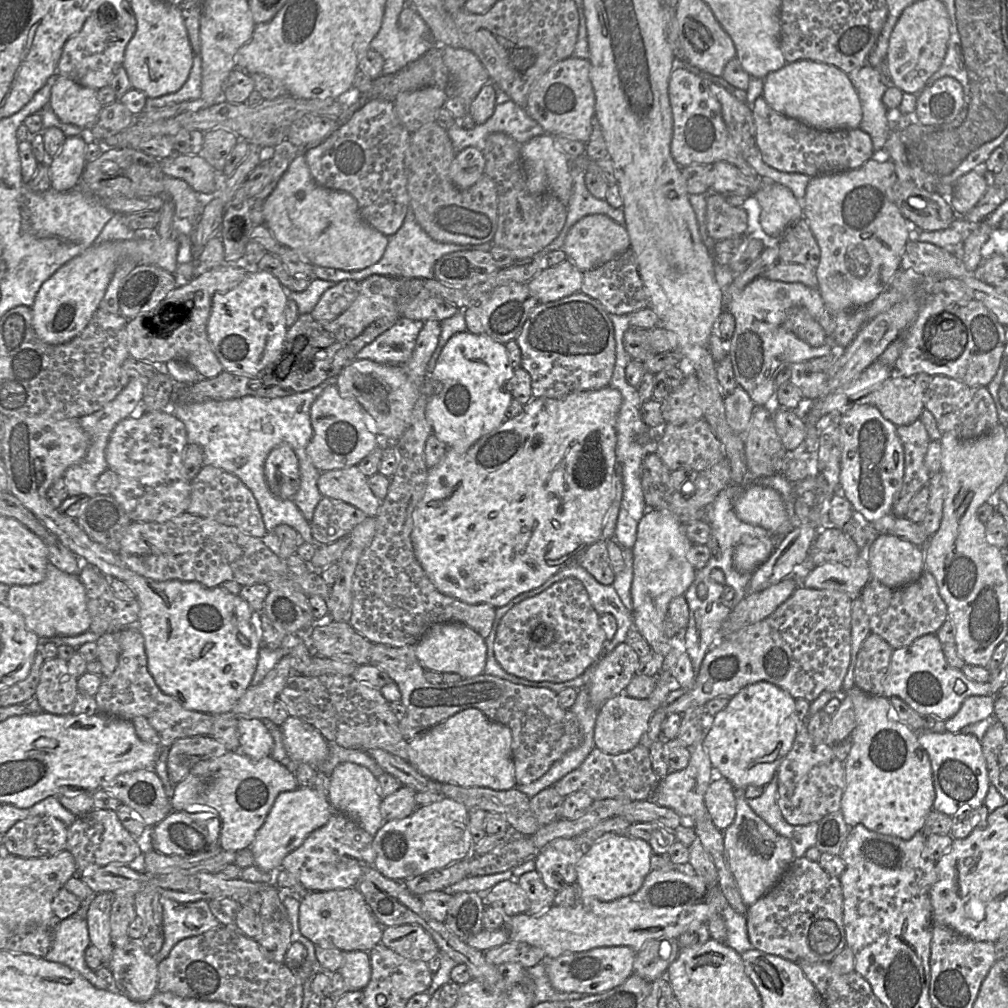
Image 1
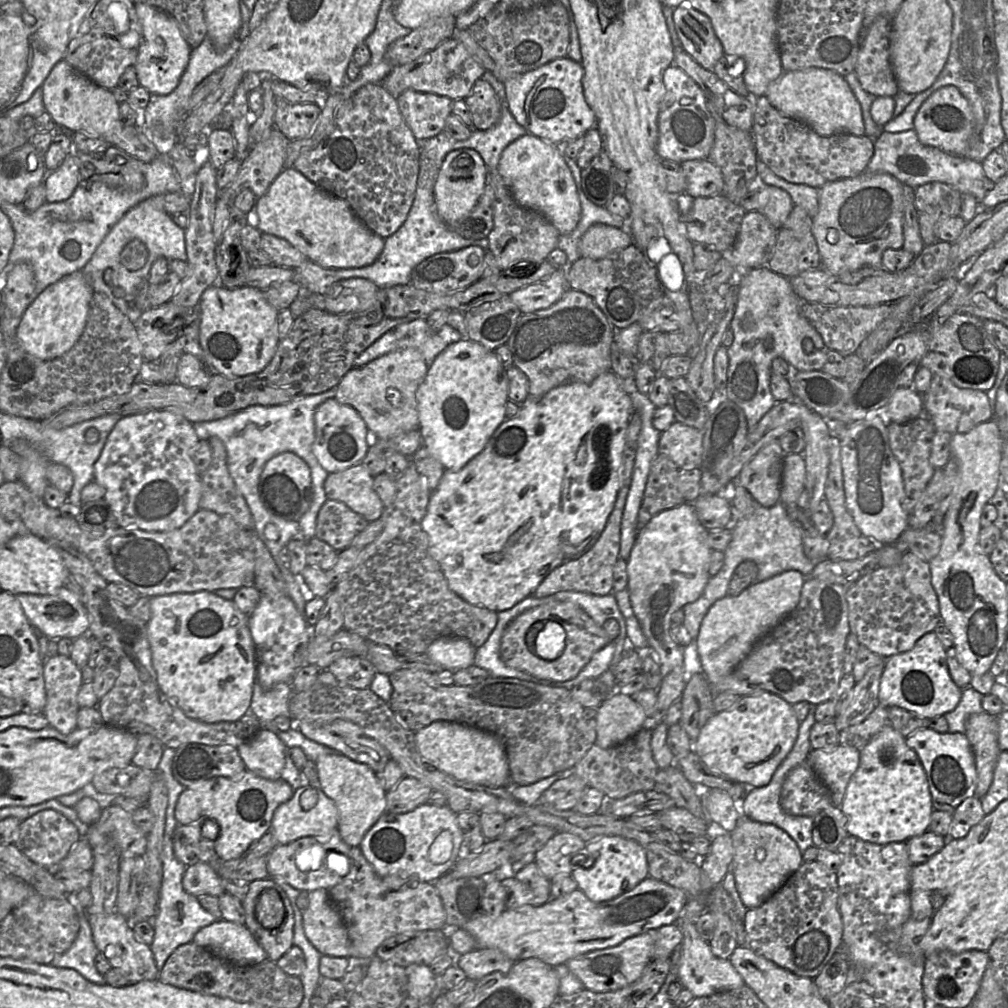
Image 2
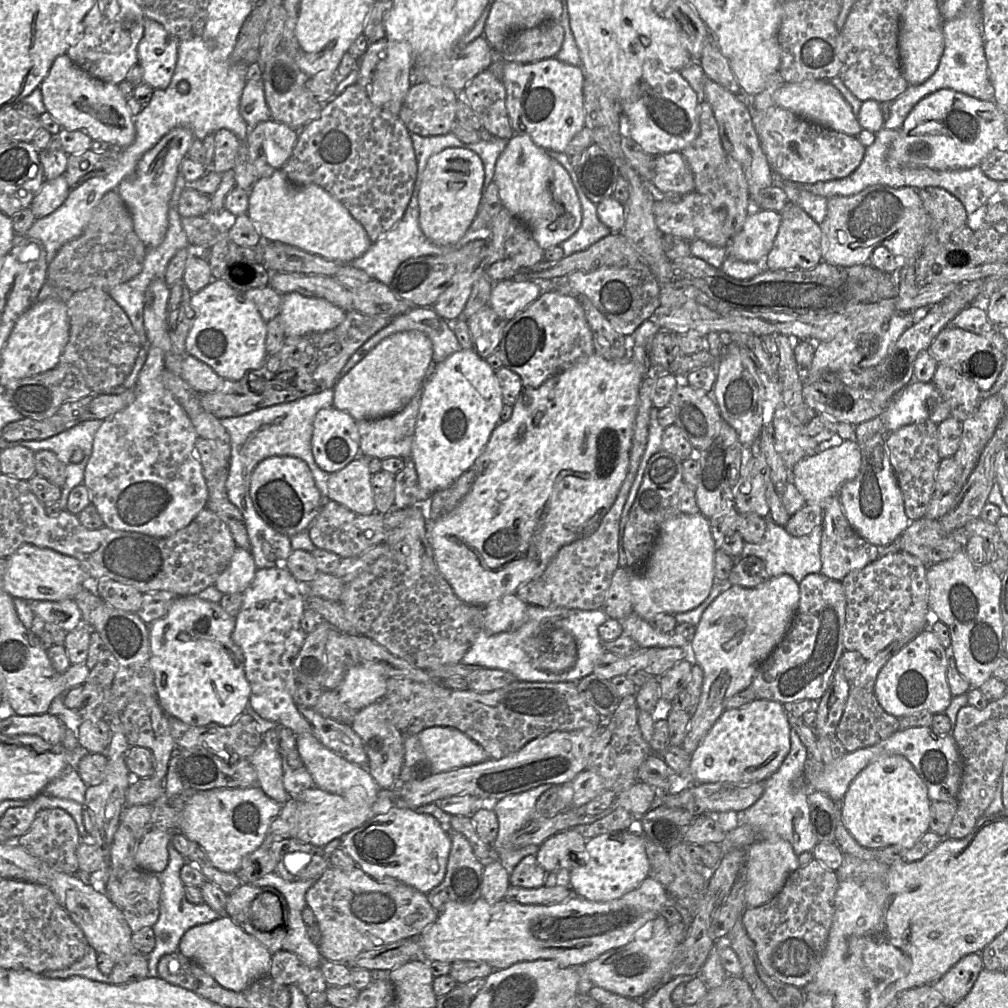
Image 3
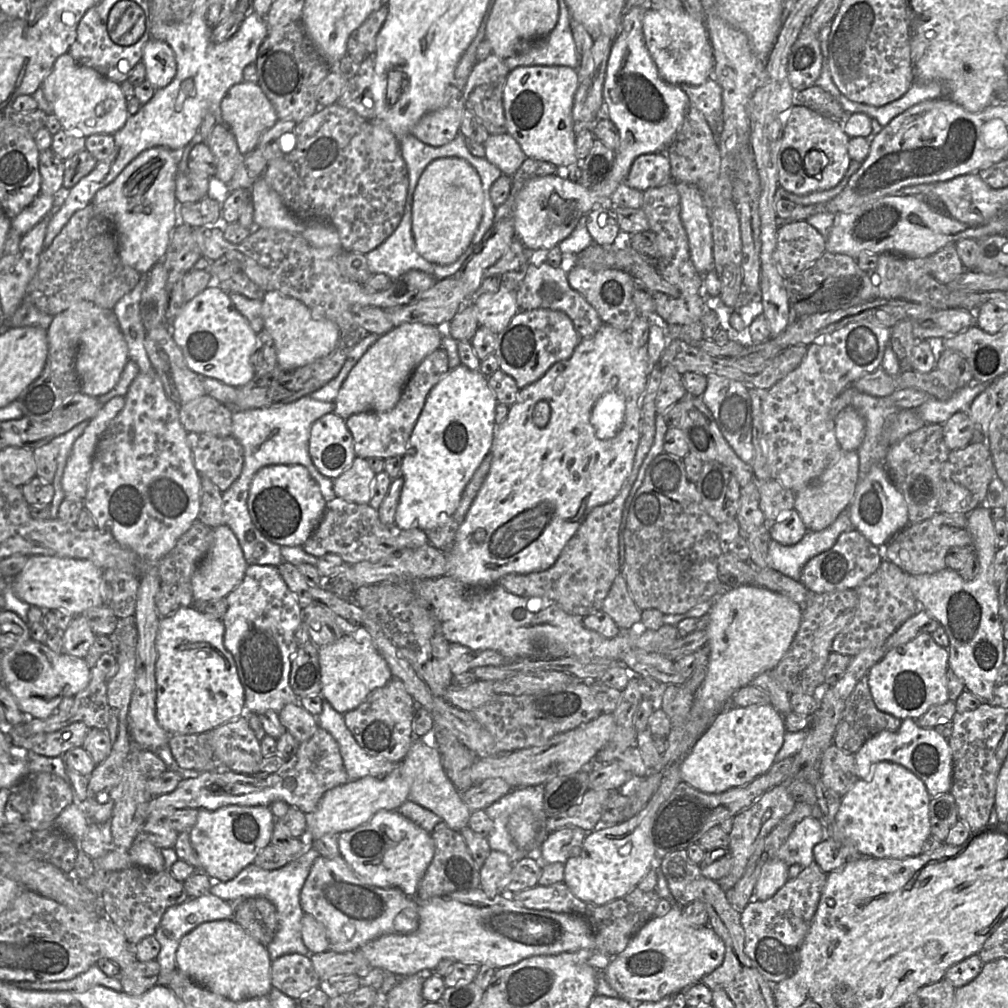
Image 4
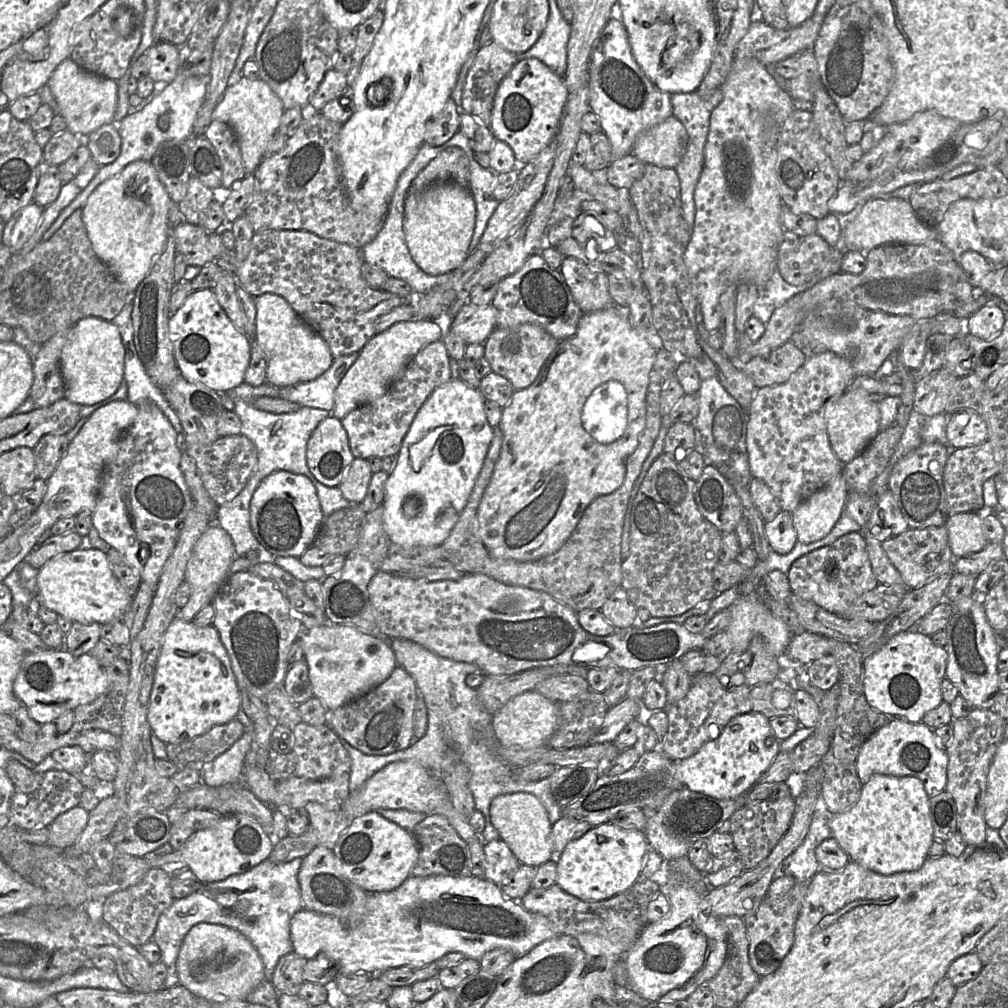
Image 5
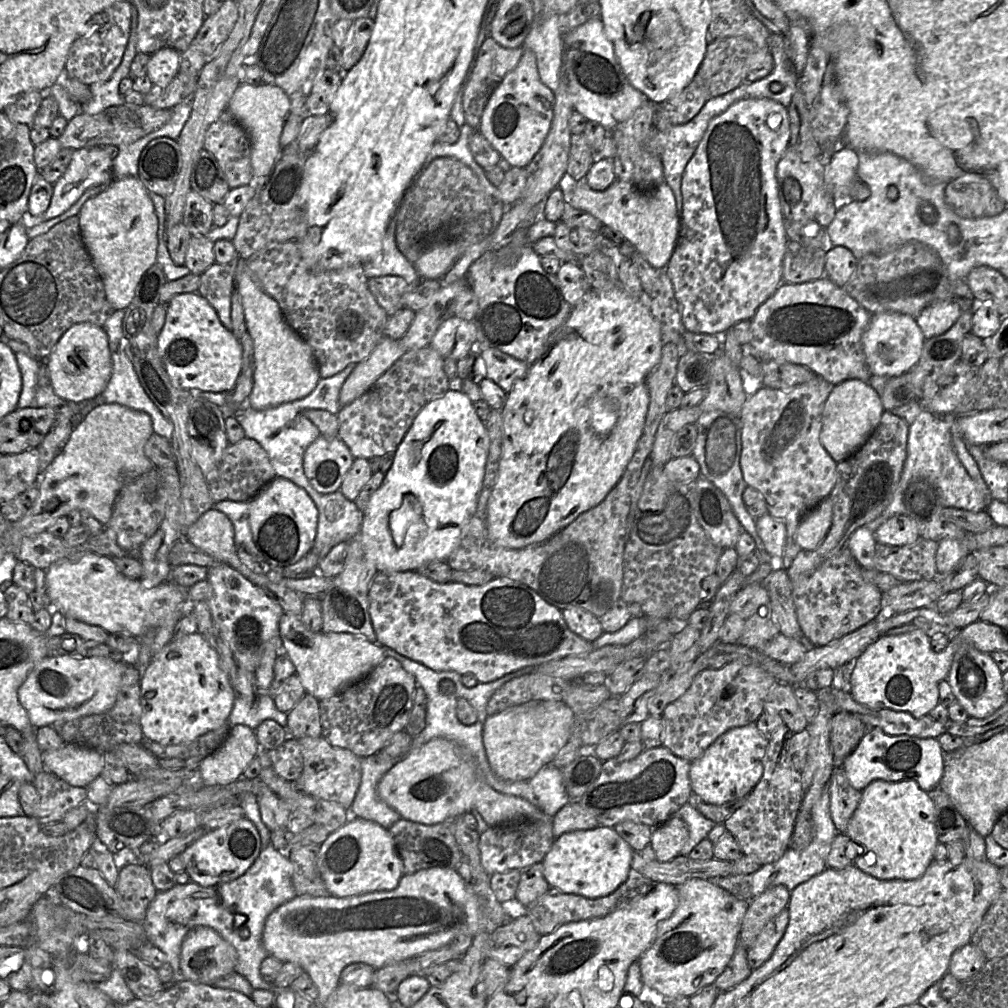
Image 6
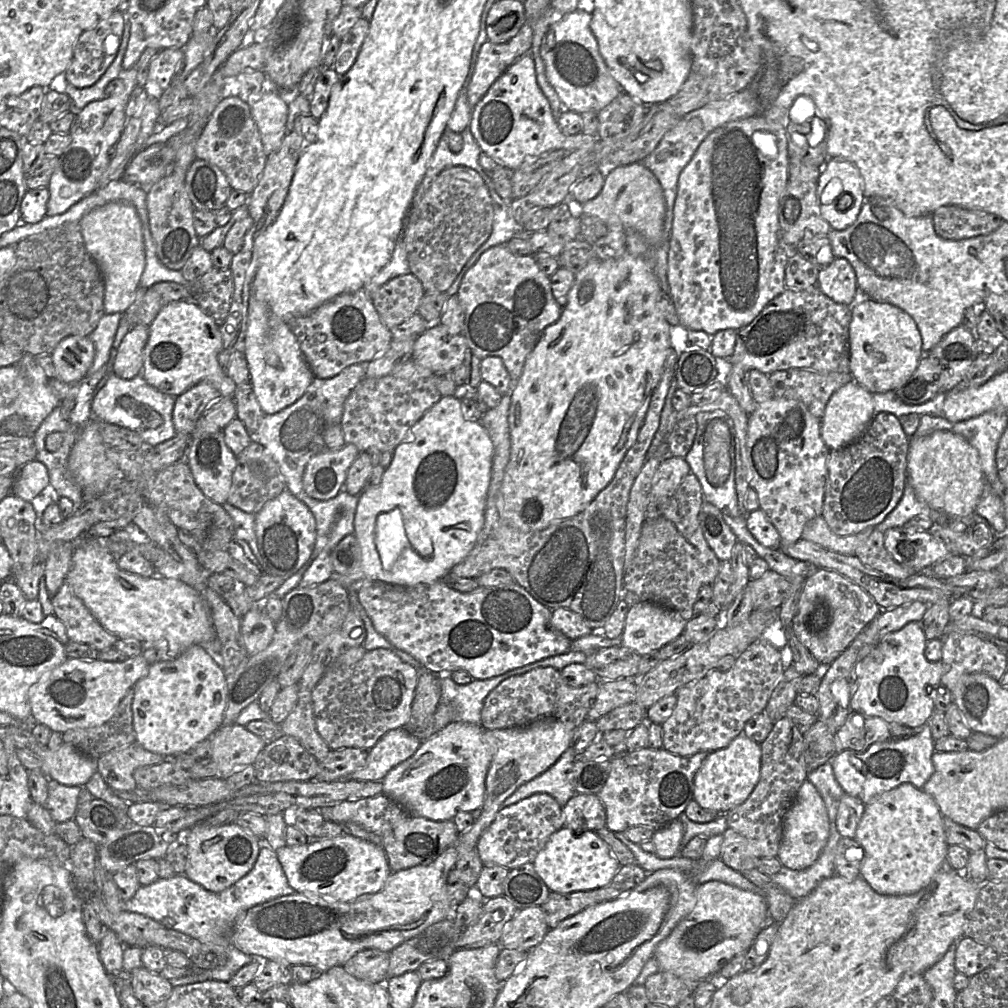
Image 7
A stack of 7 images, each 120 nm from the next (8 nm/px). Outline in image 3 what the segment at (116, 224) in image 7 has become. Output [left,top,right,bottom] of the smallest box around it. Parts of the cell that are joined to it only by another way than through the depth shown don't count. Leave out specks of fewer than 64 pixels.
[116,126,195,248]

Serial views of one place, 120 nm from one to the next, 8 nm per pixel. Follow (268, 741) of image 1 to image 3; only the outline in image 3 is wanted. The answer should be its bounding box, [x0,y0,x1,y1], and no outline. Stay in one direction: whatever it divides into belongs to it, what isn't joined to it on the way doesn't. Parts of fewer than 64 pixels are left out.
[248,743,289,805]

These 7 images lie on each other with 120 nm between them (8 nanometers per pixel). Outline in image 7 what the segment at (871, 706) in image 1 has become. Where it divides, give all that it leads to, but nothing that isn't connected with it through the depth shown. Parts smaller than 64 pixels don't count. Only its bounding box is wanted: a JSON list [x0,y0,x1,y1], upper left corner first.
[855,783,947,895]

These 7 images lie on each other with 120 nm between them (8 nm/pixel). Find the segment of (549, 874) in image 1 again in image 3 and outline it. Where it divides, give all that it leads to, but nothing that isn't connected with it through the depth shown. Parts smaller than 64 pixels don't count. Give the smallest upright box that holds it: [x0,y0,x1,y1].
[536,831,586,872]

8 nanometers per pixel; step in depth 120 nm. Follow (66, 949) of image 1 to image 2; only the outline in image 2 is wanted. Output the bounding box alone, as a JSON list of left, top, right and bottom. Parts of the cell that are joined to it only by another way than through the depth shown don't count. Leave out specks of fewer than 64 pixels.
[47,909,106,985]

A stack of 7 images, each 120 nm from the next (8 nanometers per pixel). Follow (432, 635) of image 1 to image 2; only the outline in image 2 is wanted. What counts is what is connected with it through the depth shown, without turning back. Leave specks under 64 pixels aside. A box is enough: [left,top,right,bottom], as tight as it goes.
[426,636,476,671]

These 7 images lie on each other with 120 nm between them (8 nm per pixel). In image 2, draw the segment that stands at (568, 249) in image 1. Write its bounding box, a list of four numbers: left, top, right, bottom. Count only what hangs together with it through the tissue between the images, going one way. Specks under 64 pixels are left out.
[579,224,632,260]

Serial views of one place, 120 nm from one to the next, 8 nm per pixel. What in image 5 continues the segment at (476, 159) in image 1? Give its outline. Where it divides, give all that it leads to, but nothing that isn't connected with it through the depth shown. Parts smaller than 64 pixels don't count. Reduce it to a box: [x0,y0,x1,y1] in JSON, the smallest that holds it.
[403,181,475,276]

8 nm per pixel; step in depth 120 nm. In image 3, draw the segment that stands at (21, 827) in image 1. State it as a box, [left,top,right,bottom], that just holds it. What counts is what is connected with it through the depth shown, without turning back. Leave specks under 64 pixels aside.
[16,808,80,874]

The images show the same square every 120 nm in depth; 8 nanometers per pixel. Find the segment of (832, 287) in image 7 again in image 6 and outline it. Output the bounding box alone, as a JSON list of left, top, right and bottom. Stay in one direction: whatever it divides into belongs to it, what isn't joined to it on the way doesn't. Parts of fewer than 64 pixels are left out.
[825,246,858,288]

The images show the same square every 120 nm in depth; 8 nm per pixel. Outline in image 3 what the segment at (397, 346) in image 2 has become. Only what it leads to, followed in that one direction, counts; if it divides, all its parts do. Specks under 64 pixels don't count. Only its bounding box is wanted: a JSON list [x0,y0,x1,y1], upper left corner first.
[338,307,461,380]

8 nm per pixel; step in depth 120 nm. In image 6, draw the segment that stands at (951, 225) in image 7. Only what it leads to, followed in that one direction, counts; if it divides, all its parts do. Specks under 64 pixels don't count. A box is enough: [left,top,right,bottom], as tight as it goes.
[944,175,1006,219]

